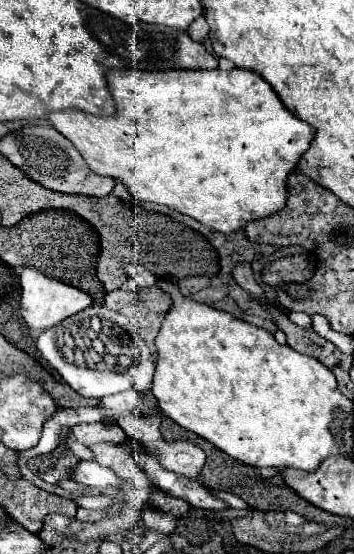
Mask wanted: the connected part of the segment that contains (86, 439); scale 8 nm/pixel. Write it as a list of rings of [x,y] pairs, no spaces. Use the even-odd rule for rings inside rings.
[[[82,423],[72,429],[72,437],[74,441],[90,447],[96,443],[122,443],[126,433],[114,423]]]

